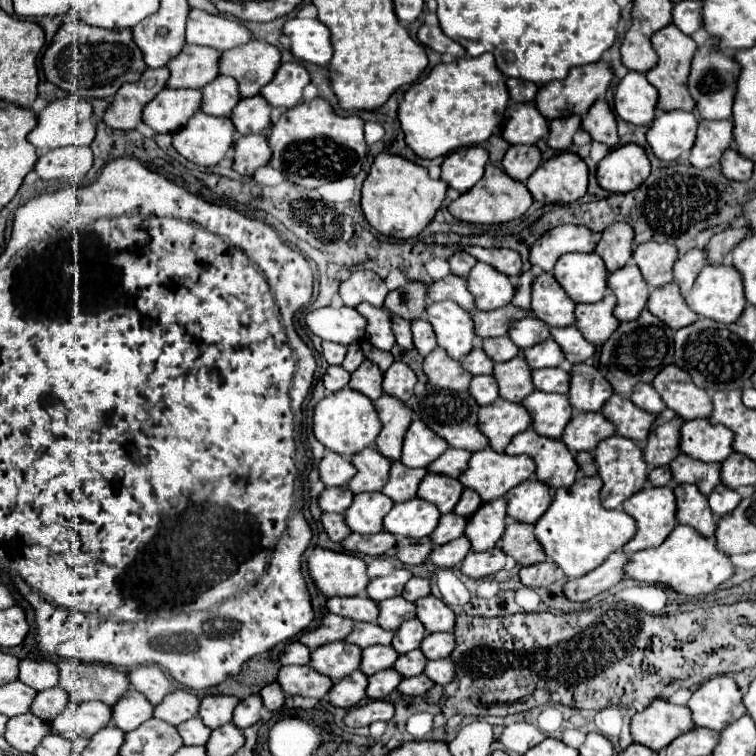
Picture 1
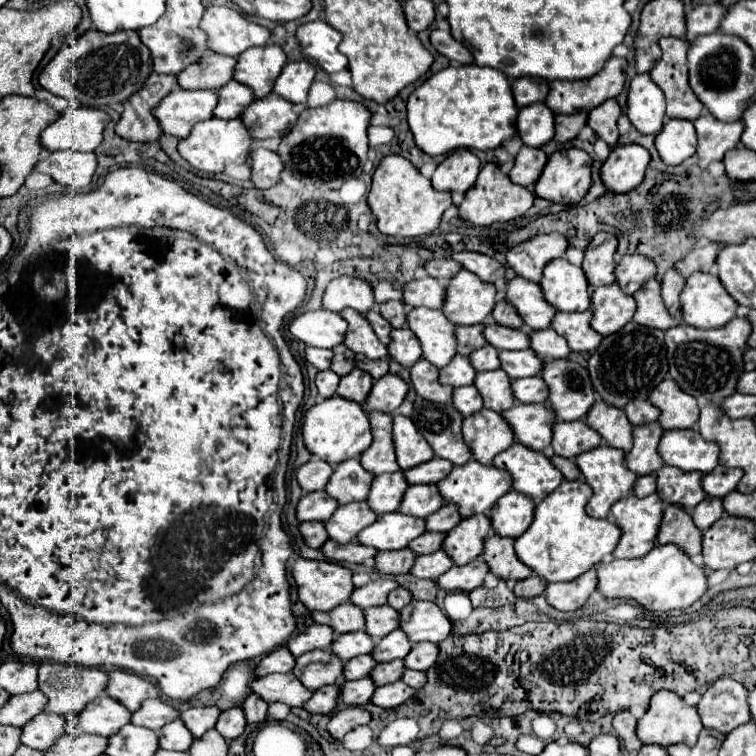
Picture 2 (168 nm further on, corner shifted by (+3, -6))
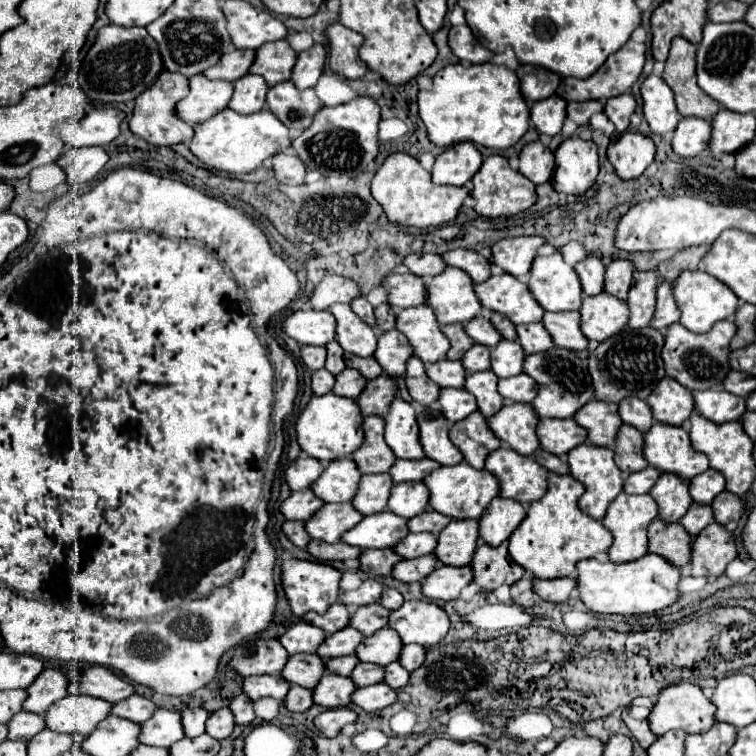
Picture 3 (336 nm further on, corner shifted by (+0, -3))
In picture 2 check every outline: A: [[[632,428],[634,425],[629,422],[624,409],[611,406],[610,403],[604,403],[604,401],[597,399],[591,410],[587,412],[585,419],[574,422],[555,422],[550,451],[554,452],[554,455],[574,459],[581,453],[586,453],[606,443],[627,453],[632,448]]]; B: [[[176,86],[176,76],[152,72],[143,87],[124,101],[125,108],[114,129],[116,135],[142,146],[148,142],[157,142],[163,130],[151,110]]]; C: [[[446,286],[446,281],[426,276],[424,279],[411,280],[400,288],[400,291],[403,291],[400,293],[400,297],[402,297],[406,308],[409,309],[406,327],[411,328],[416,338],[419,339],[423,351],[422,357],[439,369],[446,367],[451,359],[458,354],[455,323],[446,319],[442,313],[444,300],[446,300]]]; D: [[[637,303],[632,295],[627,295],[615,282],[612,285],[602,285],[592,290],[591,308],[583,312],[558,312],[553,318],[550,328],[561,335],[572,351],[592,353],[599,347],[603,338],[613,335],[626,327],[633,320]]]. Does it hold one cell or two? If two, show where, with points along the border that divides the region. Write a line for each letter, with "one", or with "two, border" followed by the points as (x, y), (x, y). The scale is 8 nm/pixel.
A: two, border (585, 419), (595, 431), (605, 442)
B: one
C: two, border (409, 309), (411, 307), (423, 306), (441, 310)
D: two, border (591, 308), (590, 324), (603, 337)

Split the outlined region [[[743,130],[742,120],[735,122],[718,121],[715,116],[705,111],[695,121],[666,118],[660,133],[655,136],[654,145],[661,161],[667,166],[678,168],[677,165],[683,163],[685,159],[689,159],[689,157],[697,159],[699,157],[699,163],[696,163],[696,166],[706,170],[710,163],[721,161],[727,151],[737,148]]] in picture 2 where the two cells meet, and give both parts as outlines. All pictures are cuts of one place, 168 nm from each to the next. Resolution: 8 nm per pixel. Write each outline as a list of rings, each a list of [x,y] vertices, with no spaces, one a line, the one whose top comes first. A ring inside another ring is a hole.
[[[707,111],[692,122],[698,138],[695,159],[699,157],[699,163],[696,166],[705,170],[713,161],[721,161],[727,151],[737,148],[744,130],[742,120],[718,121]]]
[[[666,118],[660,133],[655,136],[655,149],[667,166],[678,168],[689,157],[695,157],[698,138],[692,121]]]

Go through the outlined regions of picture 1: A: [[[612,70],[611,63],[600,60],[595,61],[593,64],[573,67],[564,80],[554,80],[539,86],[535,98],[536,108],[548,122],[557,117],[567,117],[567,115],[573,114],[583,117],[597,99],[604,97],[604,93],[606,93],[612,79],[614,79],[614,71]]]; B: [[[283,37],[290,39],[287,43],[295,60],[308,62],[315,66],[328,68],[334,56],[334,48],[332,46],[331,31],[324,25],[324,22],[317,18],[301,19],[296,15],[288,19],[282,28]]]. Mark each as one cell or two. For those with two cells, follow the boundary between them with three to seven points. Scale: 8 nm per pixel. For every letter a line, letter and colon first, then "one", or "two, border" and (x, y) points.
A: one
B: one

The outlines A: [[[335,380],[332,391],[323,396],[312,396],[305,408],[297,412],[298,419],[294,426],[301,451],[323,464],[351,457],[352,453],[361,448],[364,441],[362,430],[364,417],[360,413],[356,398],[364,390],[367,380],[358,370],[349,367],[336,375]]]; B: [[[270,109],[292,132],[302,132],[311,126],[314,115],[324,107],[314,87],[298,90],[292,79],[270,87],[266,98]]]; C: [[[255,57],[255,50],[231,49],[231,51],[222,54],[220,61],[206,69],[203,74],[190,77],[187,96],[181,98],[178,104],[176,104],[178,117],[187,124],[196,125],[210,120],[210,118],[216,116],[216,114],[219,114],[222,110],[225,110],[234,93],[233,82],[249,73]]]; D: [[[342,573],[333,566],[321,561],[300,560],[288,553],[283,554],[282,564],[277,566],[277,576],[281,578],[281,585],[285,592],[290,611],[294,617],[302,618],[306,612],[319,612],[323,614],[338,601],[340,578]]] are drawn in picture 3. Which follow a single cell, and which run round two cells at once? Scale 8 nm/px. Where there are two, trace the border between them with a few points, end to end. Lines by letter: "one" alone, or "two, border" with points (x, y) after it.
A: two, border (330, 391), (345, 397), (352, 397), (355, 400)
B: one
C: two, border (202, 74), (209, 78), (223, 79), (232, 83)
D: one

